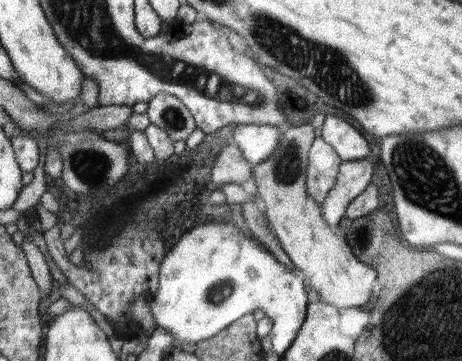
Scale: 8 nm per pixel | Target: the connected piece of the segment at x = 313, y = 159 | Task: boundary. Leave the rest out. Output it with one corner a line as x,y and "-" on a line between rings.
321,137
315,138
310,146
308,159
306,193
320,206
326,201
330,190
334,189
342,159

